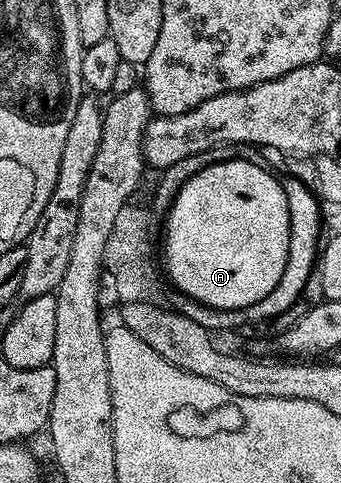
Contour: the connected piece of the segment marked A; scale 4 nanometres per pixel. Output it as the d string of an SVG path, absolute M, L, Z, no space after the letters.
M221 158L219 162L210 164L196 176L186 181L180 192L174 196L172 206L168 208L162 219L168 224L168 267L171 275L176 275L177 291L192 291L193 297L208 299L208 304L216 311L240 311L244 307L262 301L278 281L282 281L282 269L286 269L286 257L290 253L290 209L286 209L286 193L284 184L268 167L259 162L251 163L248 159Z

